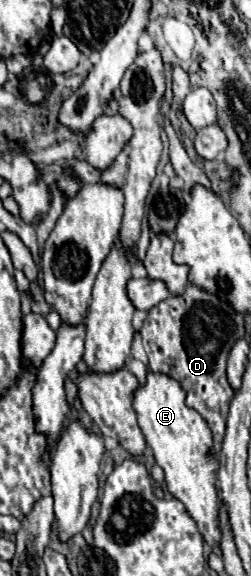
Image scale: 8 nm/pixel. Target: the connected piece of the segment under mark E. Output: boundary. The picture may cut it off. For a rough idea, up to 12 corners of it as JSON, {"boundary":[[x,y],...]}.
{"boundary":[[152,370],[134,392],[142,434],[216,548],[218,460],[206,420],[174,378]]}

